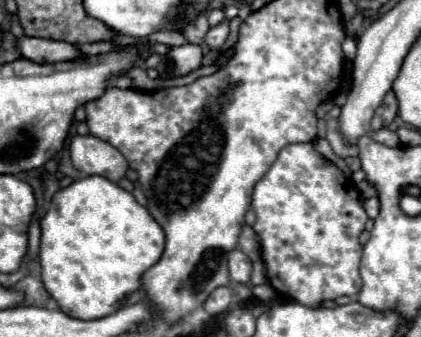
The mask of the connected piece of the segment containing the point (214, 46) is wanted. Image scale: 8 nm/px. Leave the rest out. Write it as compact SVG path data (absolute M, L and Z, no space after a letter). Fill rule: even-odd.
M224 20L222 24L210 28L208 34L206 34L206 38L204 38L206 44L208 44L208 48L210 48L210 50L220 50L222 44L226 42L226 38L228 38L228 32L230 32L230 28L228 28L228 20Z

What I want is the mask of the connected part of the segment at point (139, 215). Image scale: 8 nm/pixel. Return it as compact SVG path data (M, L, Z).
M86 176L72 182L68 188L58 190L40 226L40 266L44 288L58 302L64 314L80 320L104 318L122 308L126 298L140 288L142 274L156 264L164 252L164 230L160 224L130 192L104 176Z

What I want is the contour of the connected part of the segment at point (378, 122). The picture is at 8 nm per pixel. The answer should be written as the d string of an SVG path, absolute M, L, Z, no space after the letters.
M390 90L386 96L384 96L384 102L382 106L376 110L374 114L374 120L372 120L372 130L380 130L380 128L386 128L398 114L398 102L396 102L396 96L394 92Z

